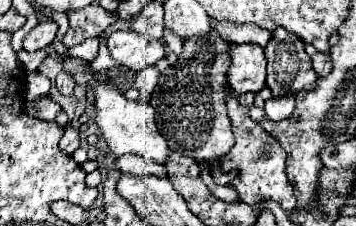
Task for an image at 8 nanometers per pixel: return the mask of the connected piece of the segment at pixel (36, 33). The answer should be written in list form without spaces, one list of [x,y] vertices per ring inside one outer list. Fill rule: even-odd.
[[[42,21],[38,23],[24,39],[24,49],[26,51],[38,51],[38,49],[44,49],[48,47],[54,37],[56,37],[56,31],[58,31],[58,25],[54,21]]]

